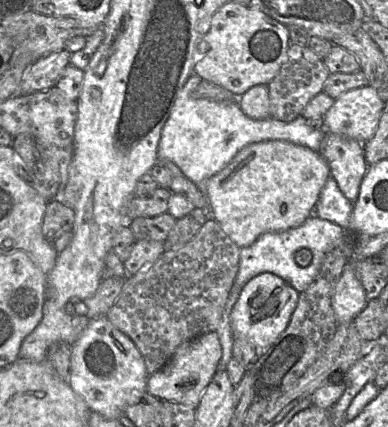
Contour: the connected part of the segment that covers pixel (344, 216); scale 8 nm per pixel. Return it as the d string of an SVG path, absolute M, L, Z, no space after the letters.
M328 177L313 214L348 230L352 210L353 203L342 194L334 178Z

